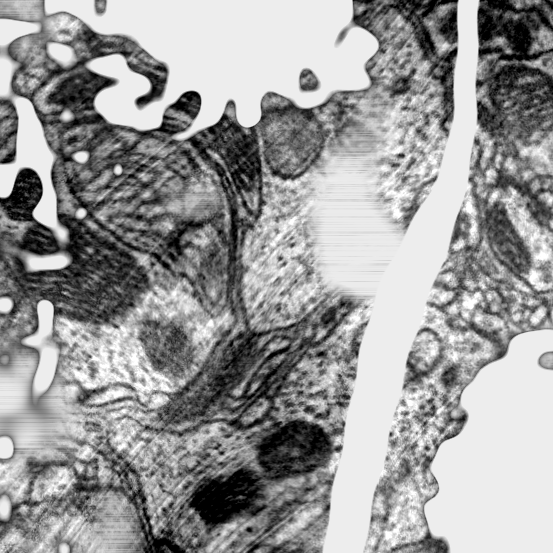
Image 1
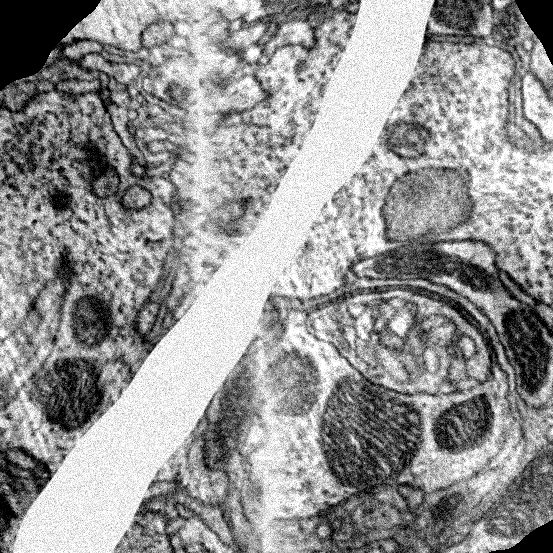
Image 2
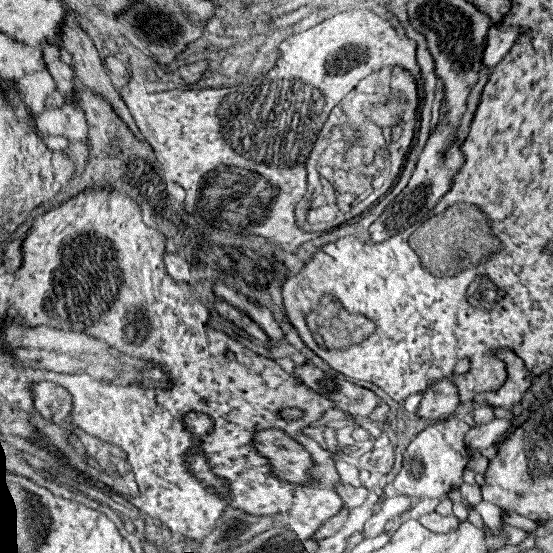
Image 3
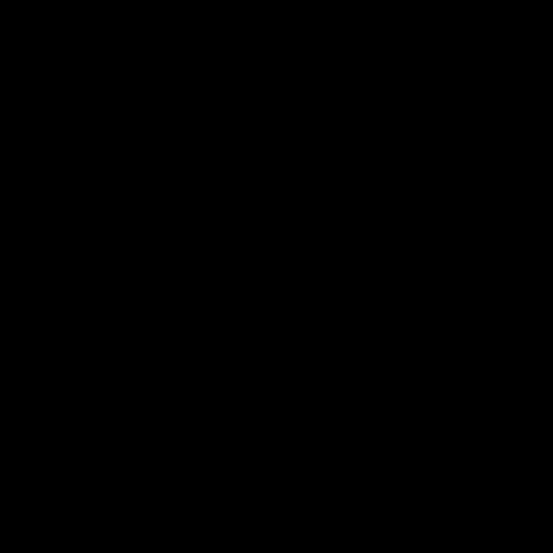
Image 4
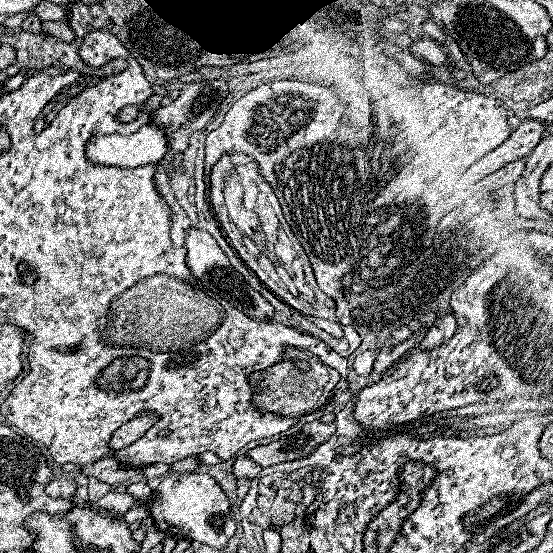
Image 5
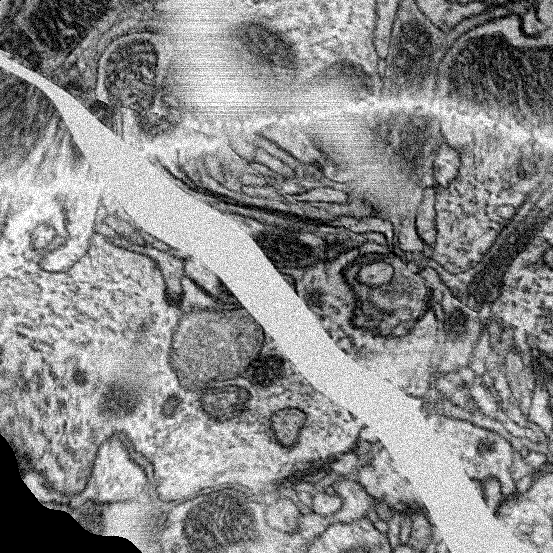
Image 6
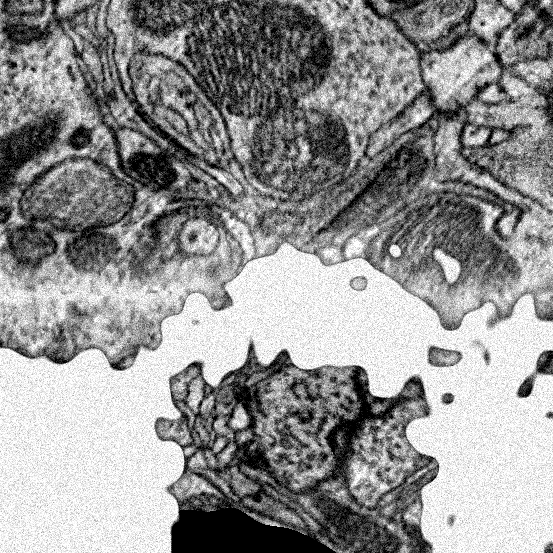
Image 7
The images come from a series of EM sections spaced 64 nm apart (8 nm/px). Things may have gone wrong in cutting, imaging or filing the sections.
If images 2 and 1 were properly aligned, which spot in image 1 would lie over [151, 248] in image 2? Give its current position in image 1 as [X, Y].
[318, 358]

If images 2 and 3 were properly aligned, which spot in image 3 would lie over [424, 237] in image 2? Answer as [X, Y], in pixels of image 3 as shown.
[431, 219]

